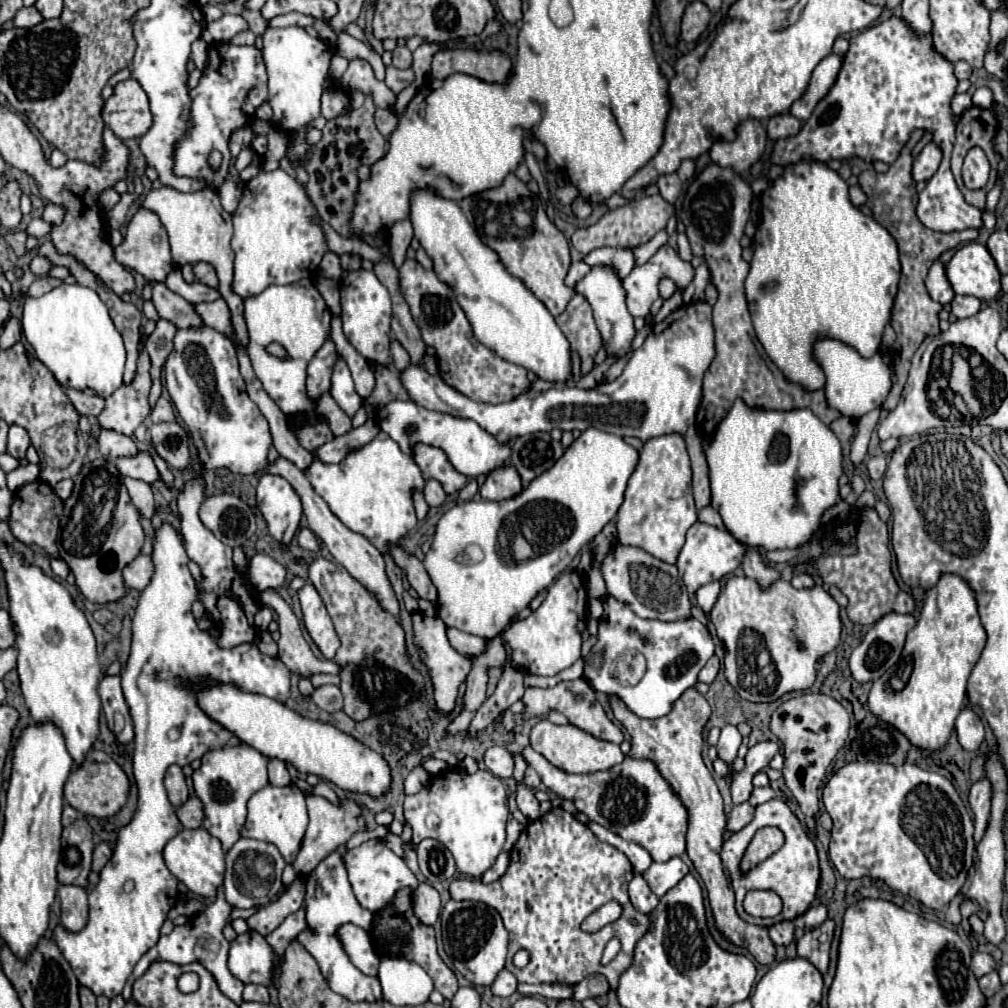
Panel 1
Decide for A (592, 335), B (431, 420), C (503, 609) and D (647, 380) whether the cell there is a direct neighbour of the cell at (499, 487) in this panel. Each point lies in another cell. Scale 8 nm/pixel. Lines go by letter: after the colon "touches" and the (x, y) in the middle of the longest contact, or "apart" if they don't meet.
A: apart
B: touches (497, 468)
C: touches (504, 499)
D: apart

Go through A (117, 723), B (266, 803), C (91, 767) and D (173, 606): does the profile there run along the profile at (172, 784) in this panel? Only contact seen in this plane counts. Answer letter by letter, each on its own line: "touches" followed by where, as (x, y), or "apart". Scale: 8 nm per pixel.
A: apart
B: apart
C: apart
D: touches (164, 785)

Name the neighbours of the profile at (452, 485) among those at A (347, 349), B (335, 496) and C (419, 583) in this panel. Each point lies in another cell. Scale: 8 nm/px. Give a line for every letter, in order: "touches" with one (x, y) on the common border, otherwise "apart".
A: apart
B: touches (418, 468)
C: apart

